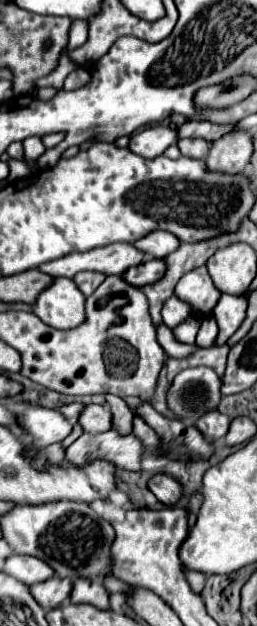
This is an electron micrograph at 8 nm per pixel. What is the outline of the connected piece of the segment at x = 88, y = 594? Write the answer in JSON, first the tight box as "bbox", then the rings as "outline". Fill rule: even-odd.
{"bbox":[70,579,110,609],"outline":[[[80,579],[74,583],[70,601],[72,603],[90,603],[98,609],[110,609],[108,591],[100,583],[90,581],[90,579]]]}

